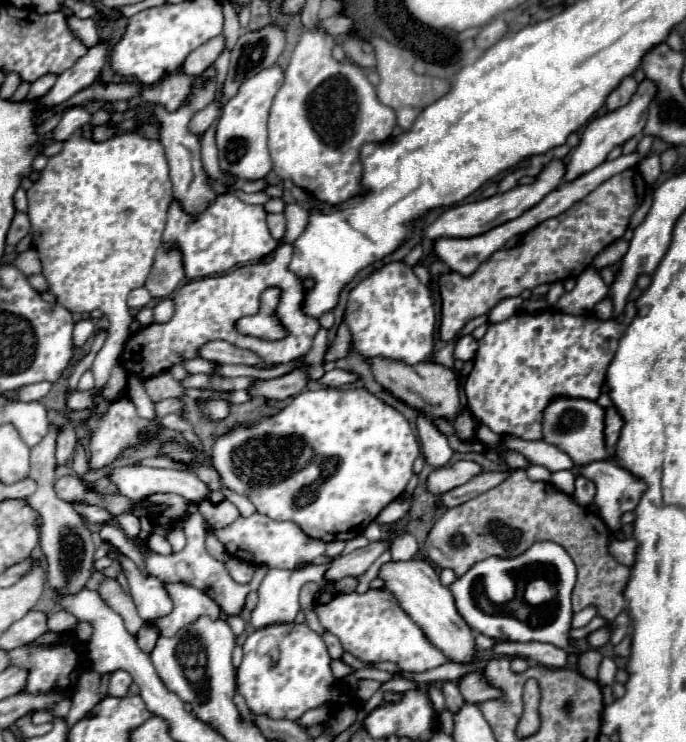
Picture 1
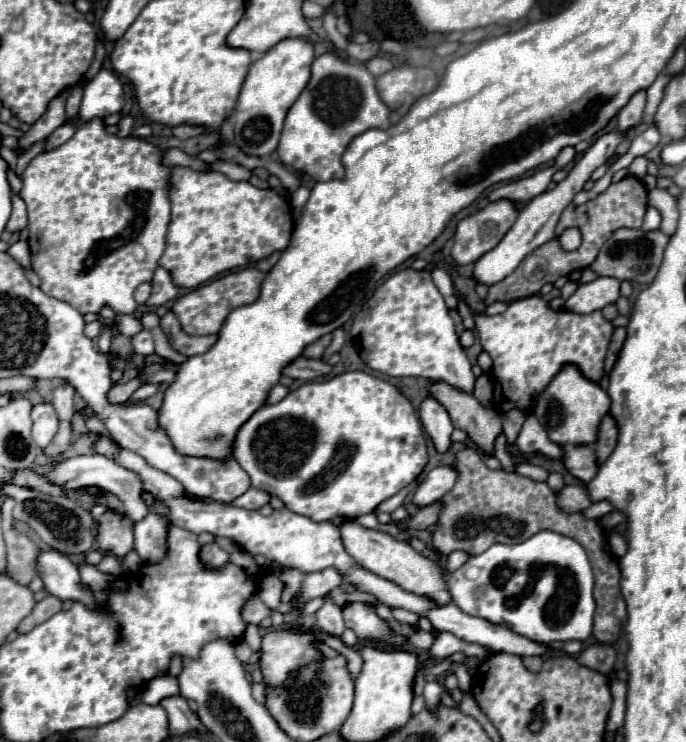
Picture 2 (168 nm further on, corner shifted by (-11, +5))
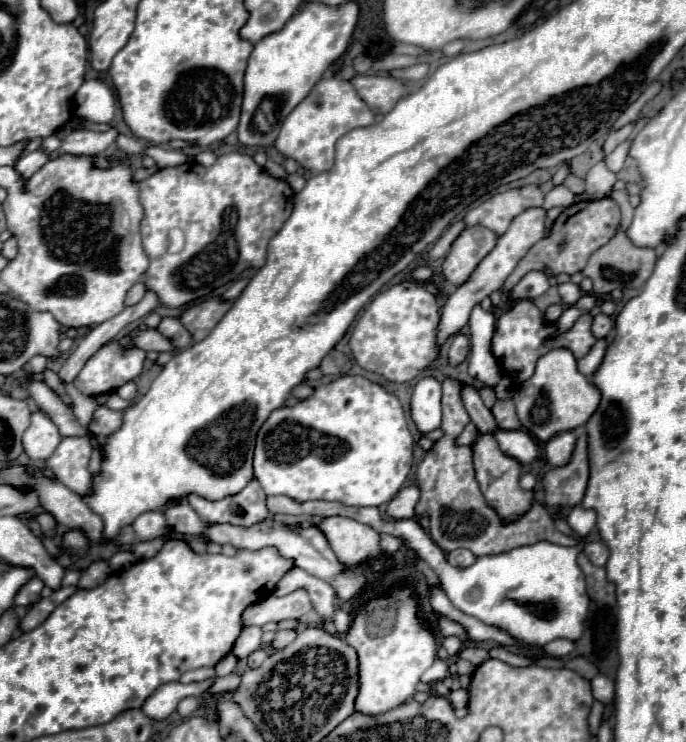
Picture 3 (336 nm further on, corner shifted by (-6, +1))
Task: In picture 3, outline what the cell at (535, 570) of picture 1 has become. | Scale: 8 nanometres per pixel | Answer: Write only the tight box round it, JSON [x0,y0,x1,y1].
[268,496,588,646]

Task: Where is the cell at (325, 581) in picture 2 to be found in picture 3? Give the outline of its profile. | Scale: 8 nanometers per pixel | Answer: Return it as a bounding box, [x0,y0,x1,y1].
[242,590,310,626]

